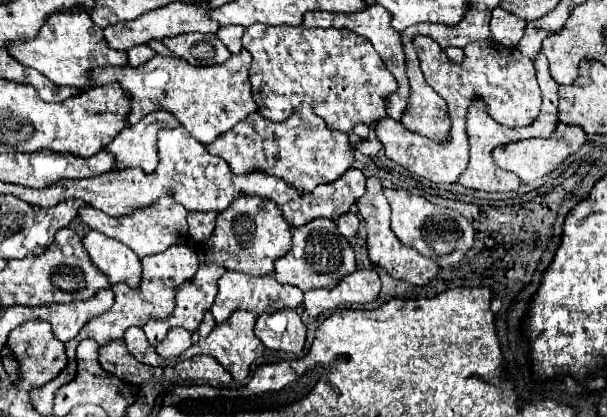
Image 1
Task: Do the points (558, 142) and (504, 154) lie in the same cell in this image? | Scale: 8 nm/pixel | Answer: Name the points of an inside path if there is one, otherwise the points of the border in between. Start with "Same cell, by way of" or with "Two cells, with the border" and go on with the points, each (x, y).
Same cell, by way of (531, 154)

